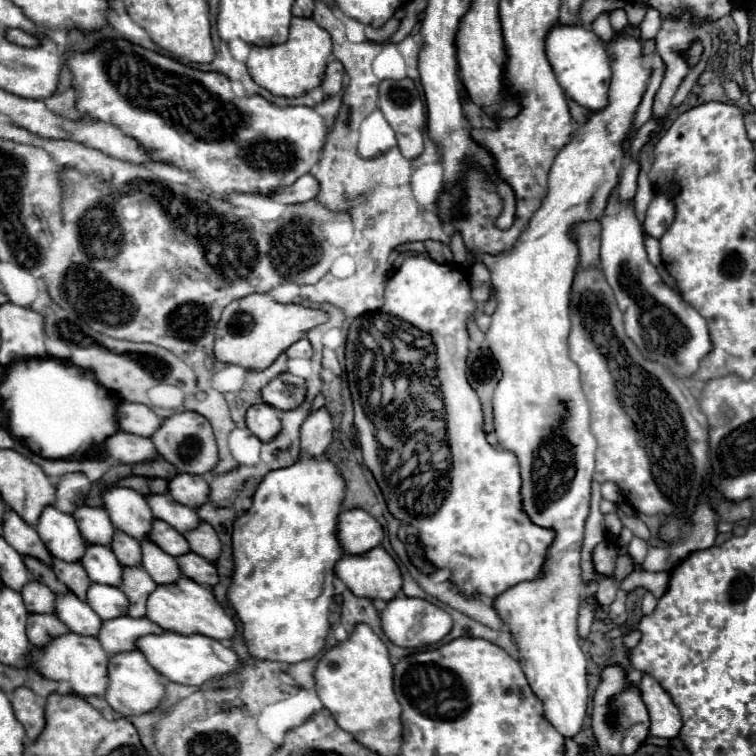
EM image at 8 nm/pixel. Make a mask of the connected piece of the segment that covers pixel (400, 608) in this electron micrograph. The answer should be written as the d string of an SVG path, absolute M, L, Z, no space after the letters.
M395 597L387 603L387 607L379 613L381 617L381 629L383 633L399 647L425 647L439 643L449 631L451 631L451 617L441 607L415 597Z

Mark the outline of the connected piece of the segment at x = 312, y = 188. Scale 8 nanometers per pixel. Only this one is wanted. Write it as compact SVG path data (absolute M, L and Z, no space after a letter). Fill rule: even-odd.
M303 175L301 179L297 179L297 183L281 191L275 191L269 199L279 203L305 203L315 199L317 193L319 193L319 181L313 175Z

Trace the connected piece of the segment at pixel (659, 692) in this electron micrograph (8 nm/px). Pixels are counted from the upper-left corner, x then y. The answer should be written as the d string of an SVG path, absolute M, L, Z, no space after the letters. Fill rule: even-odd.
M643 675L639 689L643 703L649 709L651 735L661 739L675 739L683 727L683 719L669 693L651 675Z

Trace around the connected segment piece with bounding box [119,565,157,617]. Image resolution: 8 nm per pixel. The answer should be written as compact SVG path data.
M135 565L135 567L123 567L123 581L121 581L121 591L129 599L129 615L131 617L143 617L145 615L145 601L149 593L157 587L149 575L145 575L145 569Z

